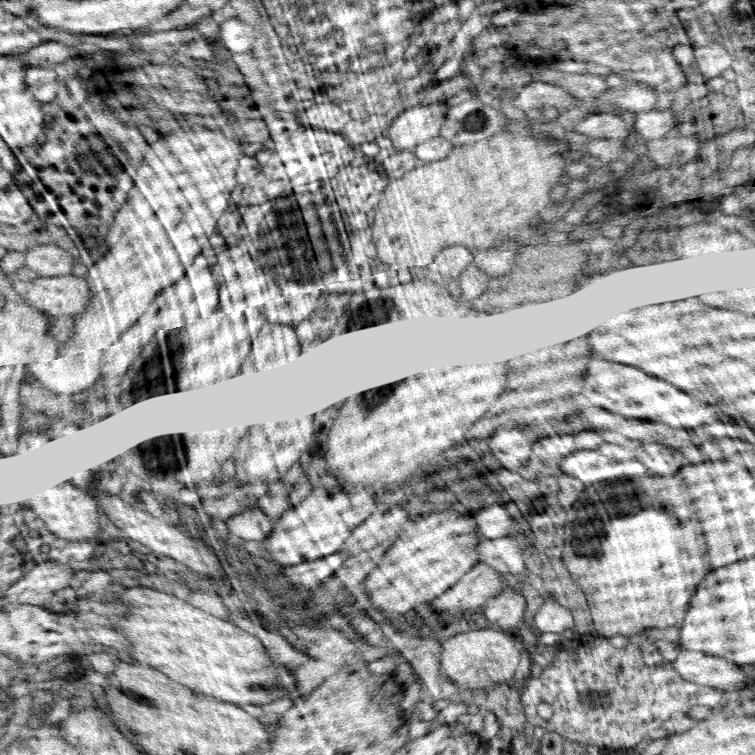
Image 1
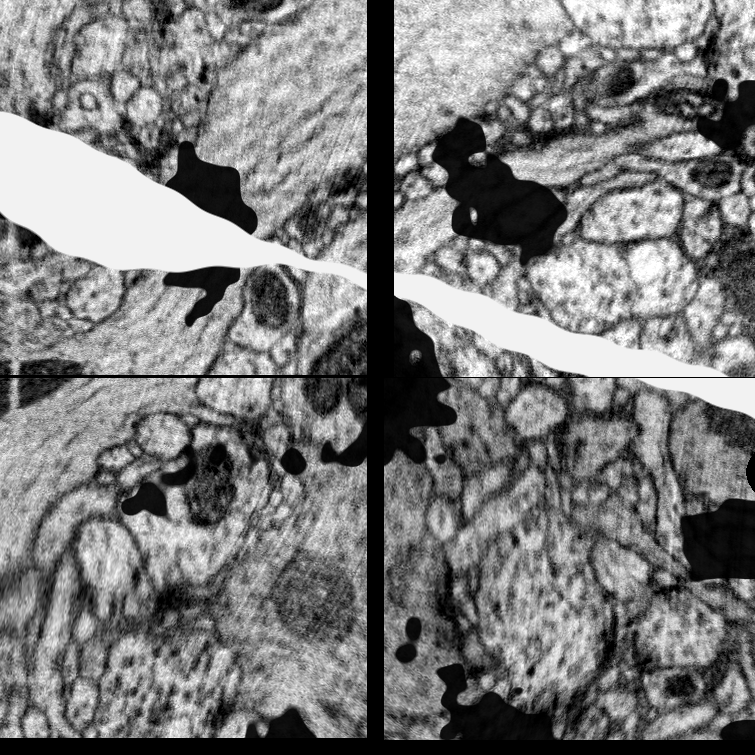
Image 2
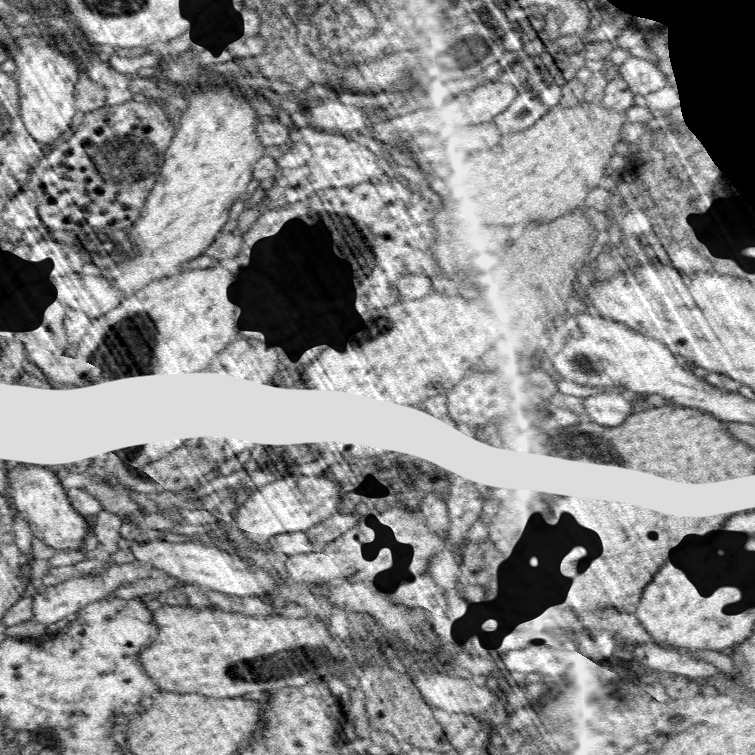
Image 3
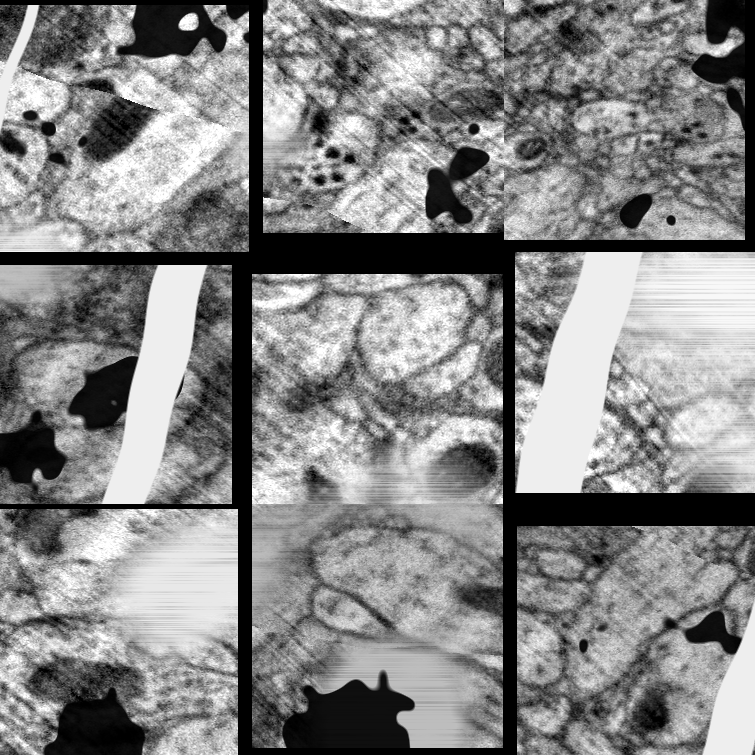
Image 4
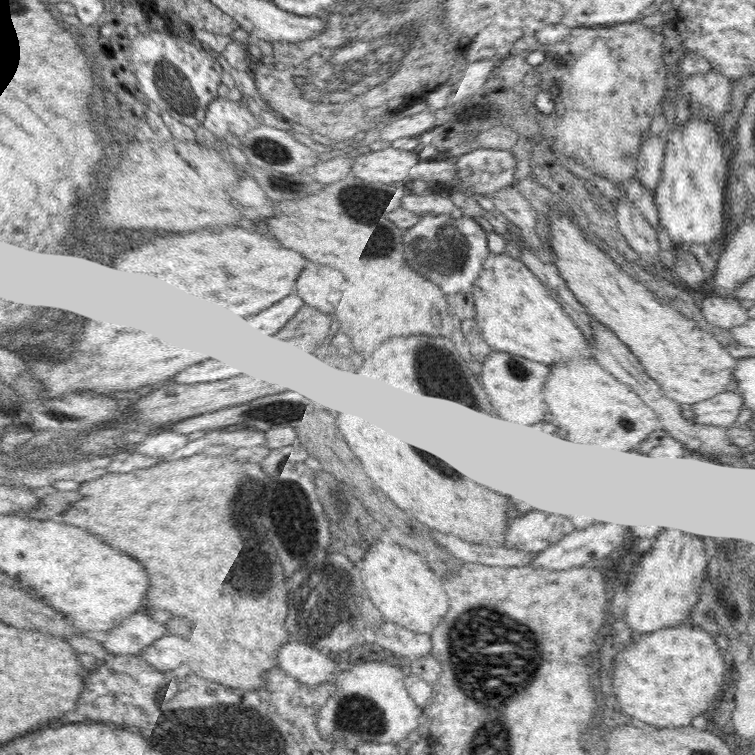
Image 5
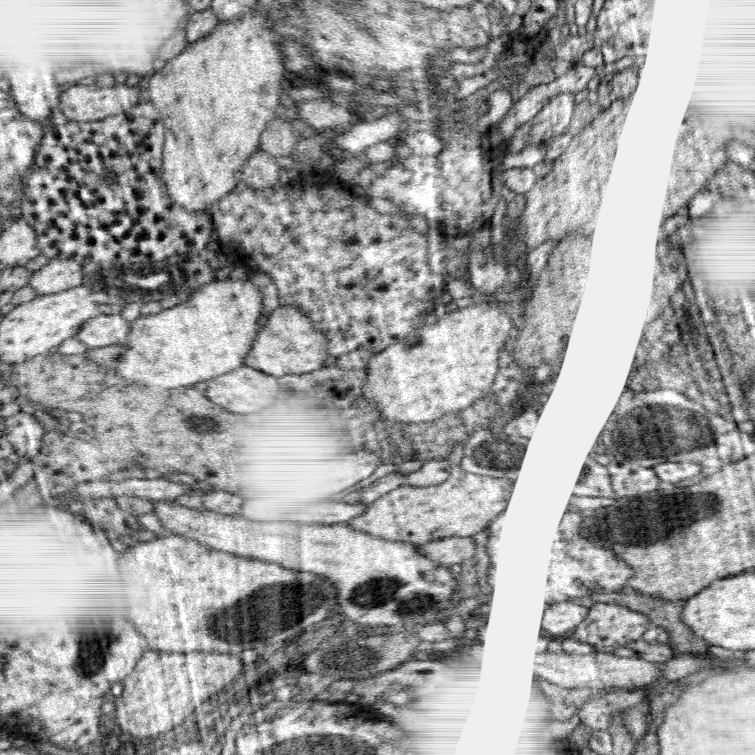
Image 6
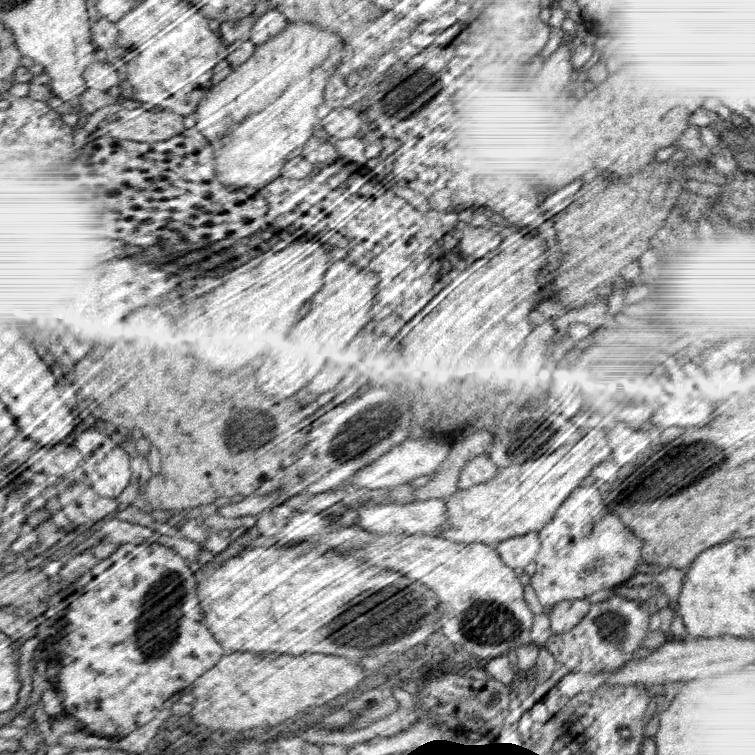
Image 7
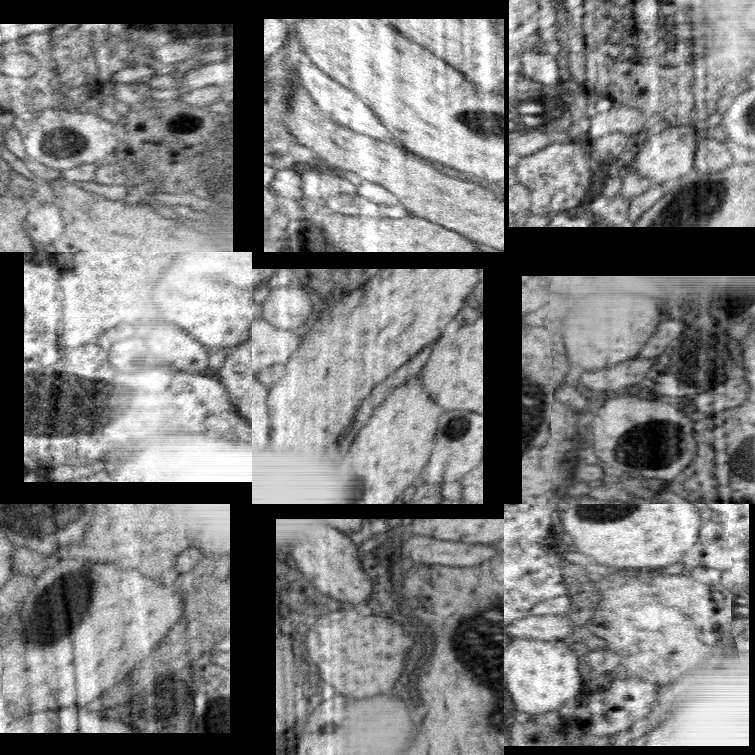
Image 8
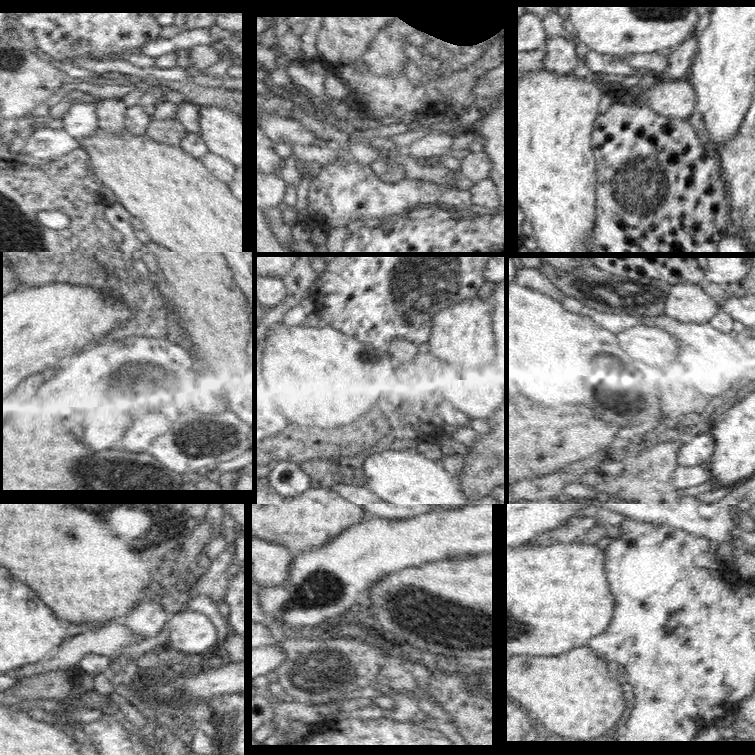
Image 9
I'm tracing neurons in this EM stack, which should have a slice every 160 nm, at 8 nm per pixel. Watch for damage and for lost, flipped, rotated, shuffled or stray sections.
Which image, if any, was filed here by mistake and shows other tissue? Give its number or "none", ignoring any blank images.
2

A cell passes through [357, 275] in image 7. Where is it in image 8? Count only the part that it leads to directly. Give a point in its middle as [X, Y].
[471, 369]

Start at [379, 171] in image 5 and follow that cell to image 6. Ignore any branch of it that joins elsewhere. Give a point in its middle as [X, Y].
[557, 115]

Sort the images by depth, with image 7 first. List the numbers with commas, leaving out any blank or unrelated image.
7, 6, 9, 3, 1, 4, 8, 5

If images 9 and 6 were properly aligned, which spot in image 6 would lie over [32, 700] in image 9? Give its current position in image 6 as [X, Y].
[699, 671]

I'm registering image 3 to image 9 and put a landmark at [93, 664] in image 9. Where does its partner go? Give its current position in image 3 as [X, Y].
[612, 645]

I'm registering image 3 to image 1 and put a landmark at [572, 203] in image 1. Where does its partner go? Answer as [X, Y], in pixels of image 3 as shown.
[602, 185]

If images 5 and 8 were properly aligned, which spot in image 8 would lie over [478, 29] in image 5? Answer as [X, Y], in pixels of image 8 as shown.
[555, 54]

